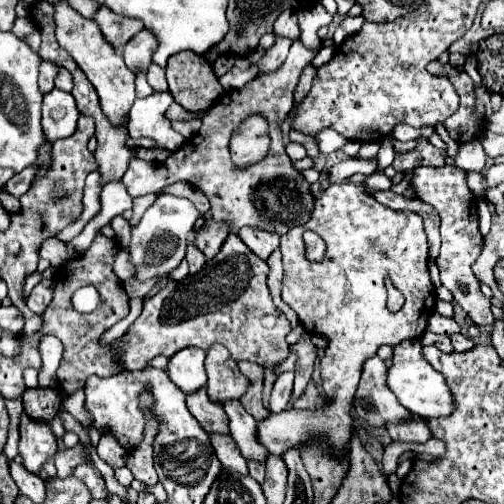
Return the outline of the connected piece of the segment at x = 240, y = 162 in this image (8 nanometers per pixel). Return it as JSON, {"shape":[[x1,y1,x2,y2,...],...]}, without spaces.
{"shape":[[249,115,231,137,231,161,235,167,249,167,267,155,269,143,267,119,263,115]]}

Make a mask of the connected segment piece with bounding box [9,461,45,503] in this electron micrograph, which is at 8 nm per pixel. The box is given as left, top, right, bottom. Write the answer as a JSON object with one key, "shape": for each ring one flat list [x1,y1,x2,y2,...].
{"shape":[[9,461,9,469,11,469,13,481,17,483,17,487,23,495,27,495,31,501,37,501,37,503,41,503,45,499,45,485,39,475,27,473,27,469,15,461]]}

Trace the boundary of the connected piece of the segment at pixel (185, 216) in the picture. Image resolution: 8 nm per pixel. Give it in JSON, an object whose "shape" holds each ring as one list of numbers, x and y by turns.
{"shape":[[161,193,155,199,155,203,145,211,139,225,133,229,133,263,137,269,135,277,139,281,145,281,157,275,165,277,169,271,173,271,181,263,181,259,185,257,187,237,197,217,199,217,197,207,185,197]]}

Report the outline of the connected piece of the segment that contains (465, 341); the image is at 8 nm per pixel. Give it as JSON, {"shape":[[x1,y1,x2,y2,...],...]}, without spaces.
{"shape":[[461,333,451,335,451,343,453,343,453,349,455,349,457,353,461,353,461,351,467,351,467,349,473,349,473,347,475,347,473,339,469,339,467,335,461,335]]}

